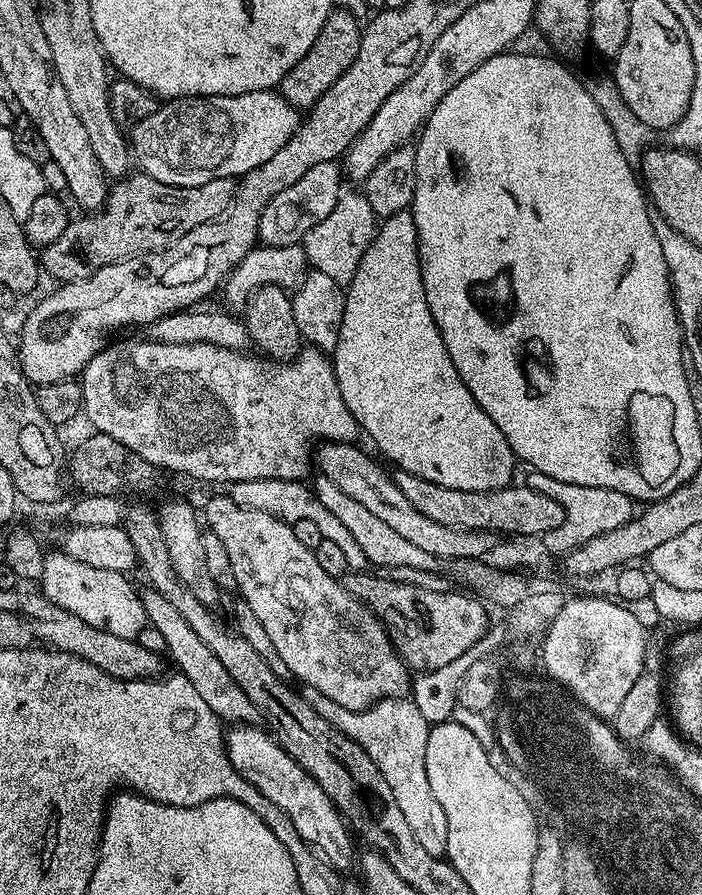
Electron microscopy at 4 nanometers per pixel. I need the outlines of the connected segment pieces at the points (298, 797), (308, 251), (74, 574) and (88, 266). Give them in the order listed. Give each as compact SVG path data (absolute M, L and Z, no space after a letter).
M238 724L227 729L228 757L234 770L238 770L246 782L262 790L262 794L266 794L266 798L270 798L270 802L274 802L278 810L282 810L282 814L294 822L294 828L301 838L323 857L327 867L333 870L348 868L351 864L353 867L354 836L339 809L332 805L332 799L324 793L322 786L318 786L315 778L301 764L294 762L290 754L286 754L284 747L276 742L275 736L256 727L252 724Z
M345 191L338 198L334 210L305 234L302 247L309 265L315 271L327 274L329 278L334 278L341 286L347 286L352 281L354 274L358 270L358 264L362 262L362 254L370 246L370 242L376 236L378 227L378 217L370 206L370 202L364 197L363 191Z
M60 552L57 556L49 555L45 559L44 573L38 584L46 599L62 610L74 613L82 622L110 634L118 634L118 638L134 640L141 635L139 632L146 628L146 621L142 612L140 592L132 589L128 579L123 572L87 567L86 562L78 562Z
M132 174L111 185L108 200L101 211L95 214L80 214L80 217L69 219L66 230L50 245L46 245L39 253L38 260L43 271L48 272L60 284L69 284L82 278L90 278L102 266L110 266L119 260L131 256L141 256L147 252L161 252L177 244L190 230L203 224L219 220L231 209L236 198L237 181L233 178L214 178L214 182L206 182L202 186L170 186L166 182L158 182L143 174Z

